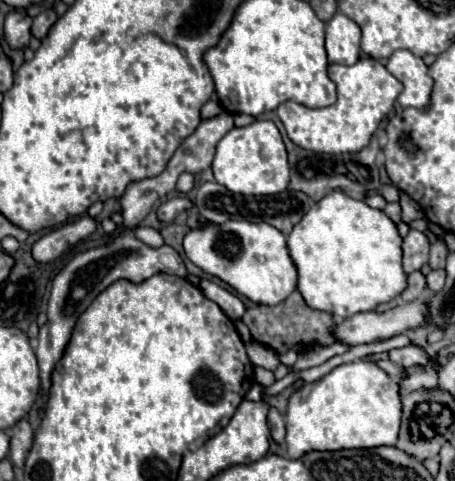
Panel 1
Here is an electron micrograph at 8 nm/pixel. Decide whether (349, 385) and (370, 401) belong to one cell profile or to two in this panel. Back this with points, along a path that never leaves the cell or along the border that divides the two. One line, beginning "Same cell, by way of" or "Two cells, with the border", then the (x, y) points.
Same cell, by way of (362, 391)

